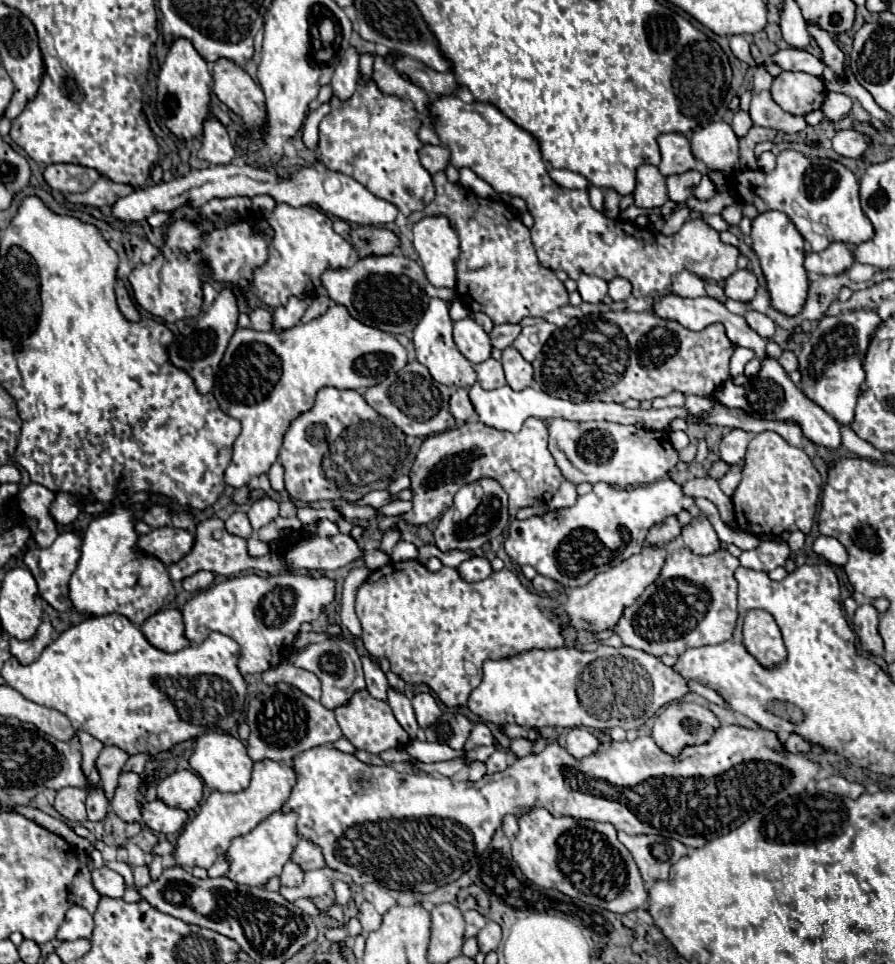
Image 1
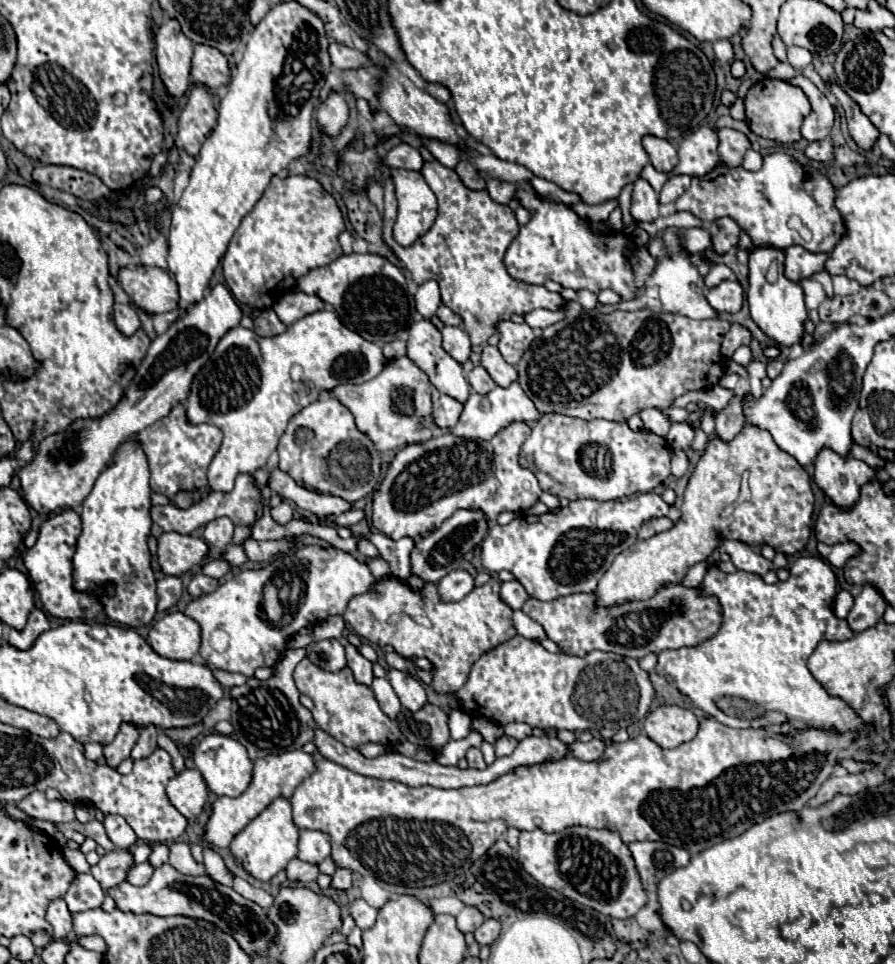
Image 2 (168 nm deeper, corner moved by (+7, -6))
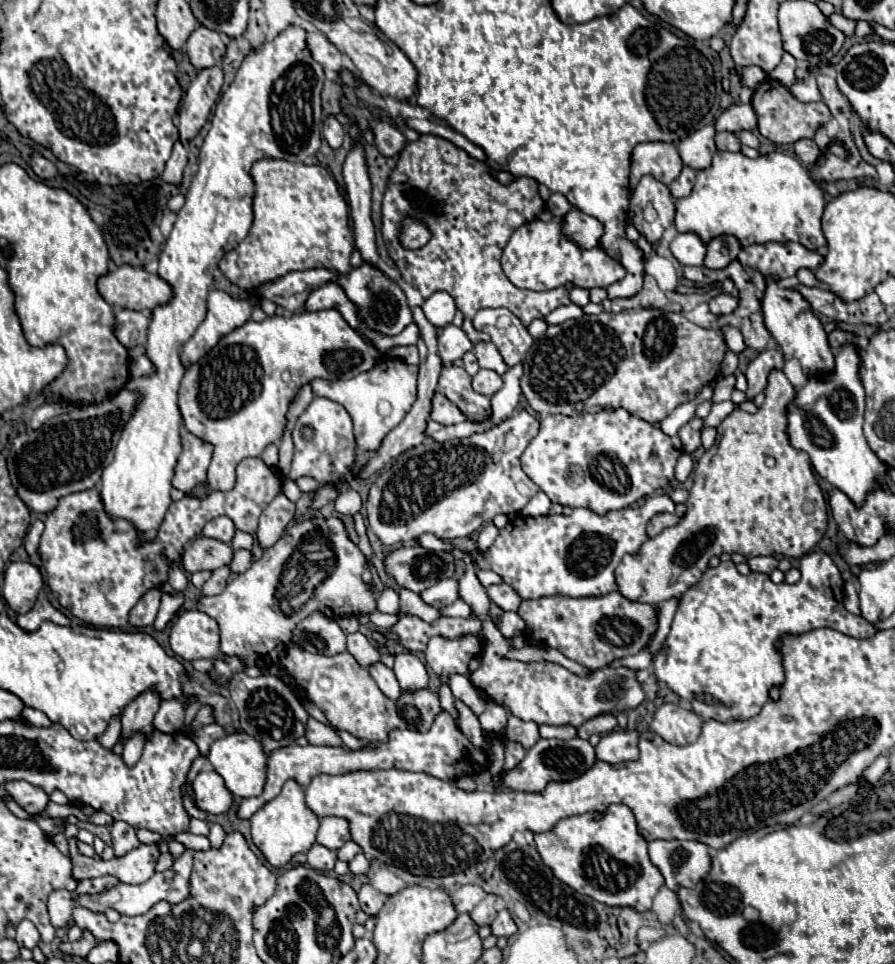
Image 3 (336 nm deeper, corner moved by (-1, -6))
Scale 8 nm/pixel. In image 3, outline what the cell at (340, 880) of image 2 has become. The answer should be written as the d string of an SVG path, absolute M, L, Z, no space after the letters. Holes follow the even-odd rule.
M358 854L358 856L350 862L350 872L354 872L354 874L366 874L368 868L370 868L370 862L368 862L368 858L366 858L364 854Z

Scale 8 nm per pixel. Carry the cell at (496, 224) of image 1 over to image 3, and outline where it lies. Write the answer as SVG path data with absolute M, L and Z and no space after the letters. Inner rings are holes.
M420 134L416 142L408 142L400 154L400 160L390 174L384 200L382 200L382 238L388 248L388 256L394 260L396 268L400 270L400 276L406 284L414 286L422 298L430 298L432 292L448 292L456 300L456 308L466 316L462 330L468 334L472 342L490 340L488 334L478 332L472 326L472 320L478 310L482 308L508 308L524 326L528 326L534 318L544 318L552 310L556 310L562 304L570 304L568 290L564 286L546 290L546 292L534 292L516 288L506 274L500 268L500 256L502 250L510 238L510 234L520 228L526 222L536 220L544 212L544 202L538 194L538 182L532 178L516 178L510 184L502 184L494 178L488 164L472 158L466 150L454 146L452 142L434 136L434 134ZM404 218L414 218L420 224L428 226L432 238L428 244L416 250L408 250L400 242L400 226Z

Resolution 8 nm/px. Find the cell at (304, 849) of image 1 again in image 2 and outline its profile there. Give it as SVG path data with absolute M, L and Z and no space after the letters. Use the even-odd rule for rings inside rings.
M302 830L298 840L298 858L308 864L320 864L330 854L330 838L324 832Z

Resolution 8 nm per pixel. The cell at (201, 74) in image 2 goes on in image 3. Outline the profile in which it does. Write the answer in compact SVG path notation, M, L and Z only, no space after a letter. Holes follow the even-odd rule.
M202 24L196 26L186 42L186 54L196 68L210 68L214 64L220 64L224 48L226 44L222 36L218 32L212 32L210 28L204 28Z

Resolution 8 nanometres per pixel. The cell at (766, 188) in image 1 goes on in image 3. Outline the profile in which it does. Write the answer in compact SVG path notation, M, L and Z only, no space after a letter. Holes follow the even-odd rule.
M716 152L712 166L706 170L696 170L696 184L686 198L676 200L676 230L694 232L704 244L712 238L732 234L742 246L764 244L764 242L800 242L812 248L812 238L816 250L826 246L826 240L820 230L820 218L824 212L824 192L812 182L804 166L782 152L760 154L758 158L746 158L742 152Z

